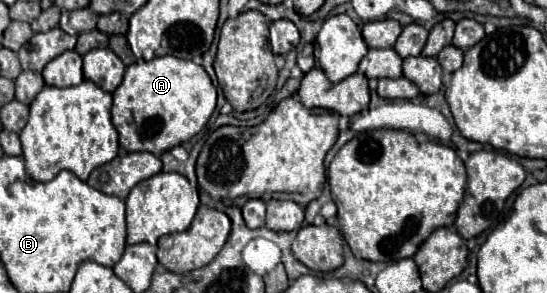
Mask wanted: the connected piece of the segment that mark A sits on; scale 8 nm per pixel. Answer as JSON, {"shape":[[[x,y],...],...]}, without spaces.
{"shape":[[[160,56],[150,62],[136,60],[126,68],[122,84],[114,90],[112,124],[126,152],[146,150],[160,156],[196,136],[206,126],[216,105],[217,88],[206,70],[192,60],[176,56]]]}

